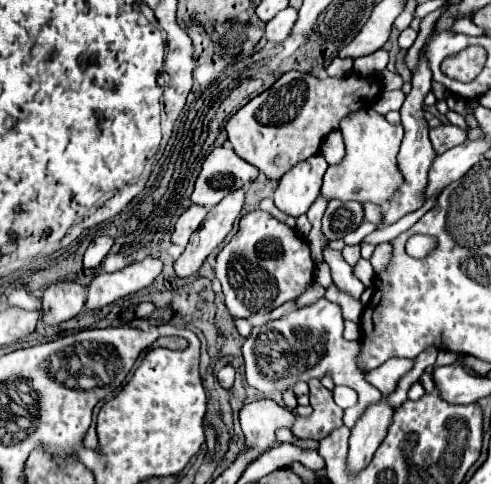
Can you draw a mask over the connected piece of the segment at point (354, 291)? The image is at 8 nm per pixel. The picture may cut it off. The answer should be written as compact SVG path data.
M325 249L325 261L329 263L331 267L331 275L333 275L333 283L339 285L343 291L347 291L349 295L353 295L355 299L361 297L361 293L365 291L365 285L355 277L353 273L353 267L347 265L341 257L339 251L333 251L333 249Z

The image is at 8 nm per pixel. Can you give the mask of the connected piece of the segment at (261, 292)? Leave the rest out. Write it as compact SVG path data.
M251 211L241 217L237 235L221 249L215 263L215 275L221 281L225 293L225 305L235 319L251 317L259 311L273 311L275 307L281 307L283 303L299 297L313 283L313 273L315 263L309 255L307 239L265 211Z

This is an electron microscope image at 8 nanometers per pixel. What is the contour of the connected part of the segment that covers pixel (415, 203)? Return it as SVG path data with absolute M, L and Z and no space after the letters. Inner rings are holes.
M421 51L421 57L419 57L419 67L413 73L411 85L413 85L413 89L411 89L411 93L407 95L407 99L401 107L401 125L405 127L405 137L403 137L403 143L401 143L401 151L397 155L399 157L399 169L405 175L405 183L395 193L395 201L391 201L387 211L383 211L383 225L391 225L391 223L399 221L403 215L407 215L411 211L417 211L423 205L423 201L425 201L423 191L425 191L425 185L427 185L427 173L429 173L429 167L435 159L435 151L433 151L431 141L429 141L429 125L423 117L423 99L431 91L431 73L429 73L429 65L425 65L423 51Z

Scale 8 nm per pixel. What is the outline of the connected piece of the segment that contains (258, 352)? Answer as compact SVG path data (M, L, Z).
M325 297L315 303L295 309L281 319L271 319L261 327L255 327L243 345L245 357L245 379L247 385L261 393L273 389L289 389L297 381L309 381L313 377L321 379L327 373L333 375L337 385L353 387L359 393L359 403L344 411L345 427L353 429L367 407L381 401L381 393L365 381L365 371L357 365L357 353L361 349L359 341L345 341L343 337L343 317L337 303Z

